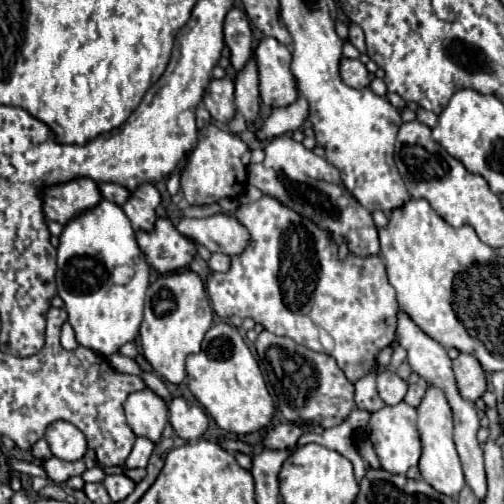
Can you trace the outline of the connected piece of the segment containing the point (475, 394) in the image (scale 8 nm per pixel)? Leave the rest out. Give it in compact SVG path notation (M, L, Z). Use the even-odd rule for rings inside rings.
M459 354L453 360L453 374L455 374L457 388L463 396L463 400L475 402L487 390L485 370L481 368L481 364L471 354Z

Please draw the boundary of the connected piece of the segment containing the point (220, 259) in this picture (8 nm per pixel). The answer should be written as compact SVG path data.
M213 254L209 260L209 268L213 272L227 272L229 266L231 266L231 258L225 254Z

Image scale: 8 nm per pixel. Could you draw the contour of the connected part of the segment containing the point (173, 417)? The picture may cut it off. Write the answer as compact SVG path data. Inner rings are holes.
M173 398L169 404L169 422L185 440L197 440L209 426L209 418L203 408L185 398Z

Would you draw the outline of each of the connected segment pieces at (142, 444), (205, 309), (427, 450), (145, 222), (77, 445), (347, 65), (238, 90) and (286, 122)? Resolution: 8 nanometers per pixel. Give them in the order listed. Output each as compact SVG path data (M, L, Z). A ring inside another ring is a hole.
M137 438L131 454L125 460L125 468L145 468L151 452L153 452L153 442L147 438Z
M179 270L173 274L159 274L147 288L145 318L141 324L143 354L153 370L167 382L179 384L185 374L185 358L199 352L207 328L213 324L213 308L209 304L205 284L193 270Z
M427 386L425 398L421 400L421 404L417 408L417 414L419 414L417 428L419 428L419 436L421 436L421 446L423 446L423 454L421 454L421 460L419 460L421 478L427 484L431 484L437 492L457 500L459 492L465 486L465 478L463 478L459 454L455 450L455 444L453 444L453 416L451 416L451 408L447 404L445 394L439 392L439 388Z
M143 184L139 186L127 204L123 204L125 216L131 220L133 230L153 230L155 226L155 208L159 206L161 196L153 184Z
M55 422L47 428L45 440L51 446L51 452L61 460L81 460L87 454L87 440L85 434L69 422Z
M343 58L341 60L341 78L345 84L353 86L353 88L365 88L371 84L369 80L369 72L365 68L365 64L361 60L349 60L349 58Z
M255 58L237 74L235 80L235 104L243 114L247 126L251 126L259 116L259 76L255 68Z
M299 96L293 104L285 108L275 108L269 118L263 120L263 126L257 130L257 138L275 138L281 134L291 134L307 118L307 102Z

